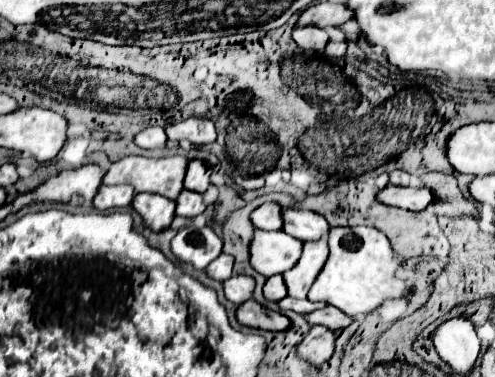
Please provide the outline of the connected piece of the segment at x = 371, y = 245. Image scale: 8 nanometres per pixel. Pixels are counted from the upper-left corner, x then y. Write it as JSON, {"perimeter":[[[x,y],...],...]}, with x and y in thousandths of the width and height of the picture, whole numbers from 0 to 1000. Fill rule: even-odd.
{"perimeter":[[[671,602],[667,623],[663,623],[663,655],[667,655],[667,671],[663,671],[659,703],[646,719],[646,729],[638,735],[638,745],[622,777],[626,798],[651,798],[659,809],[675,809],[699,836],[735,836],[735,830],[752,825],[760,809],[768,809],[776,793],[816,788],[816,777],[828,767],[820,745],[808,745],[796,735],[796,724],[804,714],[804,698],[796,692],[796,666],[784,645],[784,629],[772,613],[764,613],[760,602],[715,602],[715,607]]]}

